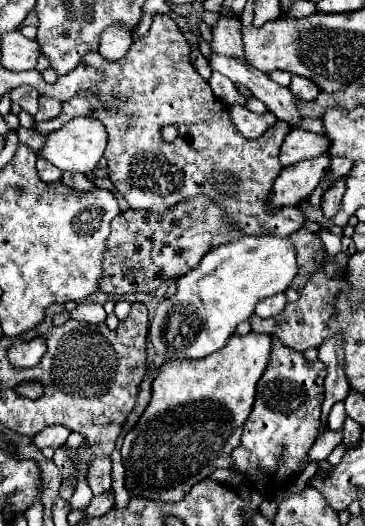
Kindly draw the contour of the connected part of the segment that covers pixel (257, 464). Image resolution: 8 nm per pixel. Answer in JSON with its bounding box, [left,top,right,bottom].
[230,338,326,500]

